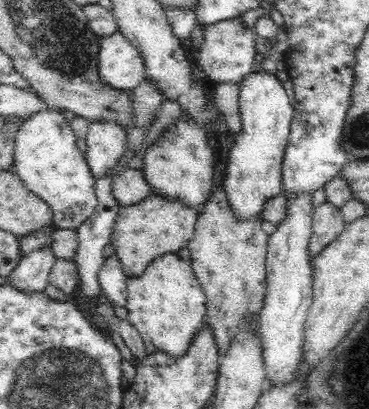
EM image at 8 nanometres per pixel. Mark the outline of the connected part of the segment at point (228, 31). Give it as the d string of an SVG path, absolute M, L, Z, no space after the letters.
M224 19L206 25L203 35L199 48L194 51L193 62L204 79L214 83L239 84L254 70L257 54L254 49L254 40L257 36L248 32L240 24L240 20Z

